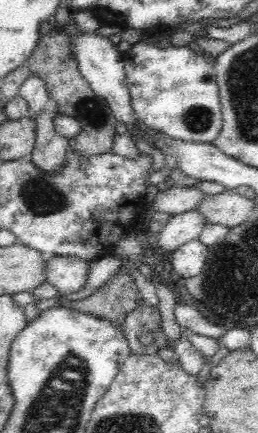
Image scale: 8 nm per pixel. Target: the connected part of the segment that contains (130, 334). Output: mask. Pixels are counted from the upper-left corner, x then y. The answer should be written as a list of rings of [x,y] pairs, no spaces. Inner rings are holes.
[[[139,301],[137,309],[127,315],[123,324],[133,353],[155,354],[159,348],[167,347],[159,311],[153,311],[144,304],[144,301]],[[146,332],[152,333],[152,342],[148,346],[145,346],[141,340],[135,343],[135,337],[141,337],[141,333]]]

